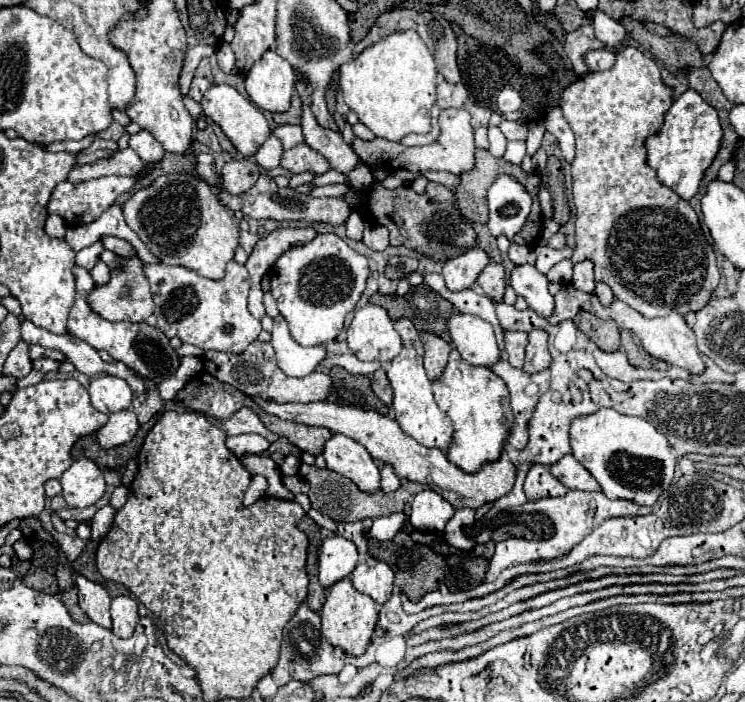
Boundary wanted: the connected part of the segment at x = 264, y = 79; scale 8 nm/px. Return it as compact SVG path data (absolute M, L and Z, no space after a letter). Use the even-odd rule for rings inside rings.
M268 50L246 74L248 96L268 112L286 112L290 108L294 84L294 68L274 50Z

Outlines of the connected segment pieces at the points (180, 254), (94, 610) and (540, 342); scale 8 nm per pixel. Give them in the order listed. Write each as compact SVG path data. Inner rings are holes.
M162 174L148 188L136 190L122 206L126 224L162 264L184 266L218 280L238 248L238 228L210 186L192 174Z
M74 574L74 582L78 586L80 608L88 614L88 618L104 628L110 628L110 594L104 586L88 580L82 574Z
M532 330L528 332L528 346L526 346L526 362L524 362L524 372L534 374L550 366L552 356L548 352L548 334L546 330Z

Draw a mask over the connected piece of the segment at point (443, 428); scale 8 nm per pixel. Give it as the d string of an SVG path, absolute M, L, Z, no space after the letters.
M400 318L400 320L392 320L394 329L398 330L398 334L402 336L402 352L392 360L392 366L388 370L388 380L394 392L394 418L400 424L400 428L412 436L414 440L418 440L422 446L436 446L440 450L446 452L446 448L452 442L452 420L448 418L446 412L442 412L434 400L432 388L430 388L430 380L426 378L424 372L424 348L420 340L420 332L416 330L416 326L412 324L412 320L408 318Z

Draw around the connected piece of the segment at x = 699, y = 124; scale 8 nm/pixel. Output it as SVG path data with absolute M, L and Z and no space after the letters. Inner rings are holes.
M688 90L682 96L678 96L670 112L666 112L664 128L656 136L650 136L646 140L648 164L658 172L658 180L664 186L672 188L682 200L690 200L698 192L704 170L712 164L720 148L720 140L722 140L722 128L720 128L716 110L710 104L706 104L698 92ZM684 102L688 104L688 108L680 106ZM680 122L686 122L686 124L680 124Z

